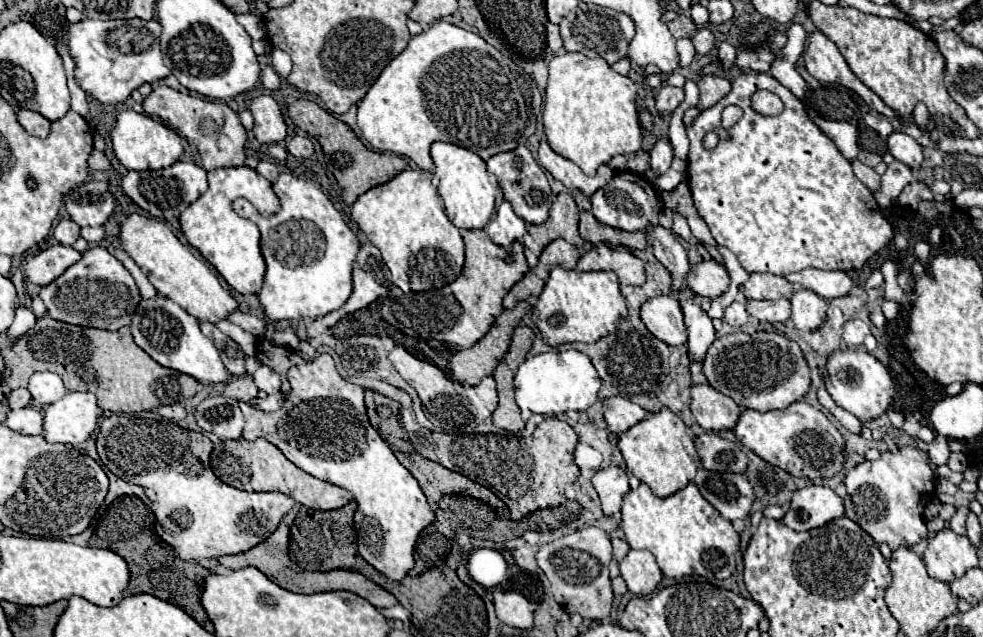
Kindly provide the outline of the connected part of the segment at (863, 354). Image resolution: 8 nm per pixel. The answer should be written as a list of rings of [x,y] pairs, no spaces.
[[[843,349],[829,355],[825,387],[831,399],[845,411],[853,413],[861,423],[867,423],[883,415],[891,405],[895,393],[895,385],[891,381],[891,375],[883,367],[883,363],[863,349]]]

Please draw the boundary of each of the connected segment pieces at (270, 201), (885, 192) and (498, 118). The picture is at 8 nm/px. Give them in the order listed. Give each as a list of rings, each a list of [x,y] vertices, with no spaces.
[[[223,167],[209,171],[209,189],[191,203],[179,217],[181,231],[219,273],[239,293],[259,293],[265,275],[265,263],[259,251],[259,229],[253,221],[239,217],[231,203],[237,197],[247,197],[253,207],[263,215],[275,215],[281,207],[279,197],[273,193],[271,183],[251,167]]]
[[[893,161],[891,165],[887,165],[887,171],[881,177],[881,189],[875,193],[877,203],[881,207],[889,207],[891,201],[897,199],[903,187],[909,185],[911,181],[913,181],[911,169],[899,161]]]
[[[435,21],[427,31],[411,37],[407,49],[403,53],[399,53],[383,71],[381,75],[377,77],[377,81],[373,83],[373,87],[369,89],[369,93],[363,97],[363,101],[359,103],[359,113],[357,113],[357,125],[363,133],[363,137],[371,143],[373,149],[381,151],[381,153],[399,153],[399,155],[405,155],[409,159],[413,159],[421,169],[425,171],[433,171],[433,161],[431,161],[431,155],[429,155],[429,147],[431,143],[435,141],[447,141],[447,143],[453,143],[453,145],[459,145],[459,147],[465,147],[473,153],[477,153],[483,161],[487,161],[489,157],[497,155],[497,153],[505,153],[505,151],[513,151],[521,139],[521,135],[525,133],[527,125],[529,125],[529,117],[531,117],[531,103],[537,103],[537,107],[541,107],[541,93],[537,89],[537,83],[533,81],[533,77],[519,65],[515,65],[509,57],[505,57],[501,51],[497,51],[493,45],[489,45],[487,41],[483,41],[477,33],[473,31],[465,31],[461,27],[455,27],[451,23],[445,23],[445,21]]]

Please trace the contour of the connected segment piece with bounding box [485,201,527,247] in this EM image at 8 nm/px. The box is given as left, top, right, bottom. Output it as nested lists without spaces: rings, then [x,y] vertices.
[[[503,201],[499,205],[495,217],[485,227],[485,231],[487,231],[487,235],[491,237],[493,243],[507,247],[507,245],[511,245],[513,241],[517,241],[525,235],[527,223],[513,213],[509,201]]]

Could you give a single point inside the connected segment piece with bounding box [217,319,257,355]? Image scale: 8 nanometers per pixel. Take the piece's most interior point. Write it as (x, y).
(248, 343)

